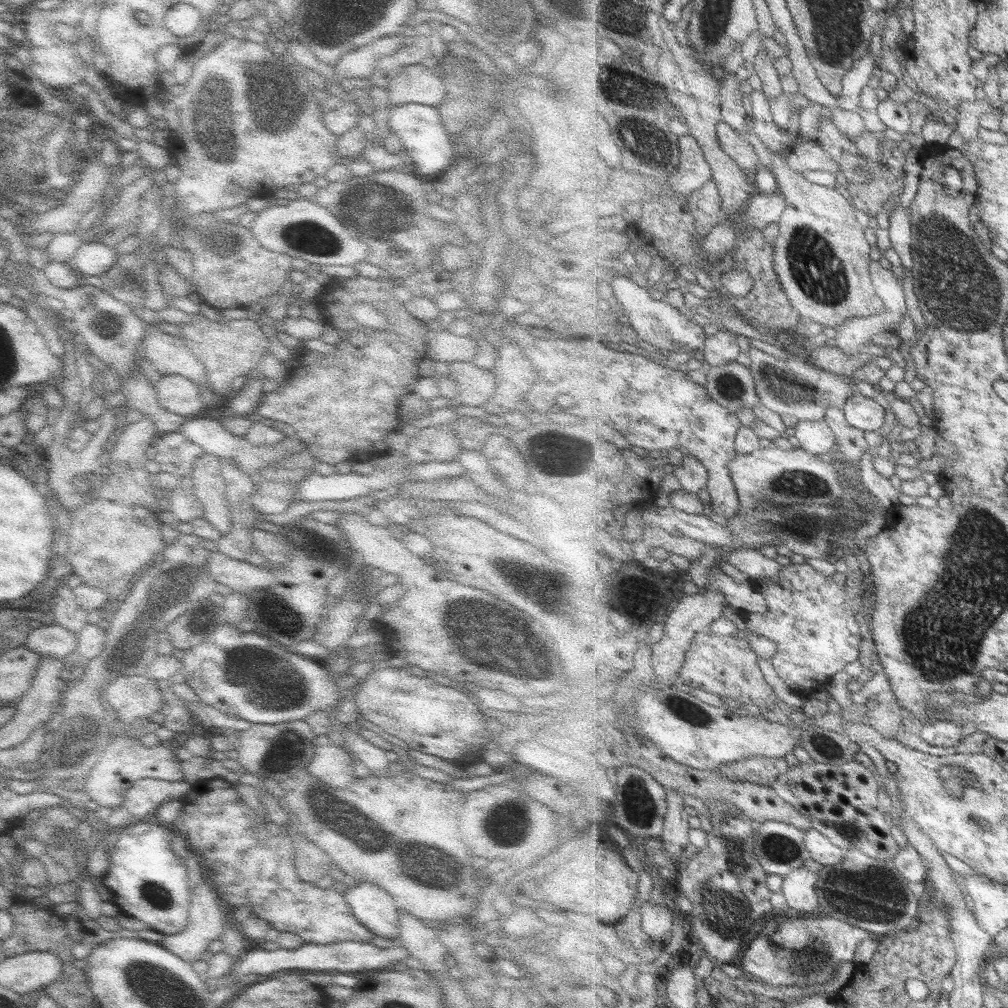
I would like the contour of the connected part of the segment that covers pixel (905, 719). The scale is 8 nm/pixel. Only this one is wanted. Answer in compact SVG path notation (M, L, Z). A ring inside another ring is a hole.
M886 694L884 698L876 695L876 698L870 704L873 704L870 724L885 738L897 740L894 735L898 733L900 727L911 723L910 714L892 694Z

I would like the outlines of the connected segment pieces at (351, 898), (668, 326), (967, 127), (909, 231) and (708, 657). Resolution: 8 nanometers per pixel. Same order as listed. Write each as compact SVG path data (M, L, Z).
M362 881L344 893L362 925L376 933L376 936L399 940L400 910L386 889Z
M616 278L612 282L616 296L624 308L624 314L630 318L630 324L640 332L640 338L652 344L654 347L669 352L686 352L691 355L694 350L704 350L708 337L704 332L704 327L699 326L694 319L688 320L688 316L684 315L678 308L672 305L668 306L668 302L660 302L659 297L653 297L648 287L636 284L630 278L624 278L624 286L620 286L620 278Z
M980 99L974 102L962 101L958 111L958 131L968 141L980 137L980 122L984 114L994 113L1001 119L1005 113L1003 109L994 108L987 99Z
M897 208L891 219L891 241L893 248L900 255L902 266L904 267L904 278L907 272L912 272L915 268L915 257L913 250L914 224L910 210Z
M705 629L699 632L692 642L687 654L686 664L682 667L682 677L686 685L690 684L695 689L702 688L703 691L719 696L730 696L737 702L751 705L755 710L762 713L768 721L782 724L793 728L792 714L804 710L790 707L778 699L774 688L766 682L764 674L758 664L758 654L752 650L747 638L739 636L716 636L712 630Z

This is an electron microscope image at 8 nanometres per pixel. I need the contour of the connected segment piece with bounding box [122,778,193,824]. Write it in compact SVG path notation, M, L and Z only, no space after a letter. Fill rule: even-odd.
M146 778L132 784L122 804L130 811L132 824L136 824L140 820L154 817L154 813L164 802L182 801L192 786L192 783L185 782L185 780L169 782Z

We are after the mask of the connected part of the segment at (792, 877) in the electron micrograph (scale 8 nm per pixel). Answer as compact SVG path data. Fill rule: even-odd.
M802 866L785 876L783 893L788 904L800 912L816 912L820 908L819 873Z

